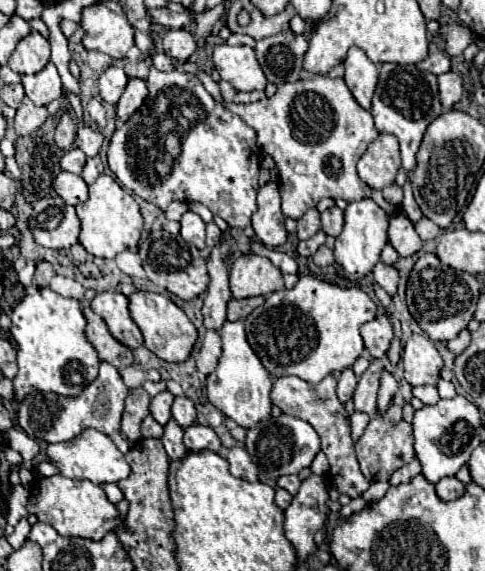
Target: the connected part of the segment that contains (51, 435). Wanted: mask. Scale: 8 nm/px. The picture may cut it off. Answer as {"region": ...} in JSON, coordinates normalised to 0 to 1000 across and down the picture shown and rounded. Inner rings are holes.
{"region":[[[208,634],[204,658],[159,697],[126,697],[118,690],[68,690],[39,708],[39,746],[72,771],[93,774],[142,774],[179,750],[196,750],[225,764],[249,792],[262,792],[270,778],[249,760],[249,725],[258,715],[266,680],[254,673],[245,648],[221,634]]]}

